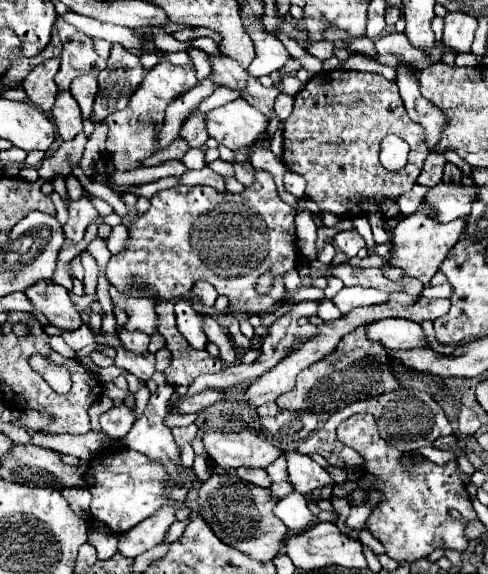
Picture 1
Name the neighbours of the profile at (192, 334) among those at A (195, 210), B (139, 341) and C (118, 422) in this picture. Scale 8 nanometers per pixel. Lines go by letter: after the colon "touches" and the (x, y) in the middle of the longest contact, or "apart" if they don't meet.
A: touches (182, 296)
B: apart
C: apart

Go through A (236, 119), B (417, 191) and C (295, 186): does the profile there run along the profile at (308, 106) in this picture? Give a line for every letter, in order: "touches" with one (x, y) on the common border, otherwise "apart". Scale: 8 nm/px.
A: apart
B: touches (406, 191)
C: touches (301, 176)

